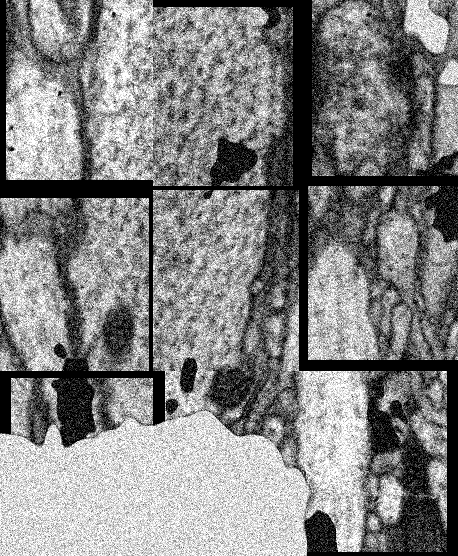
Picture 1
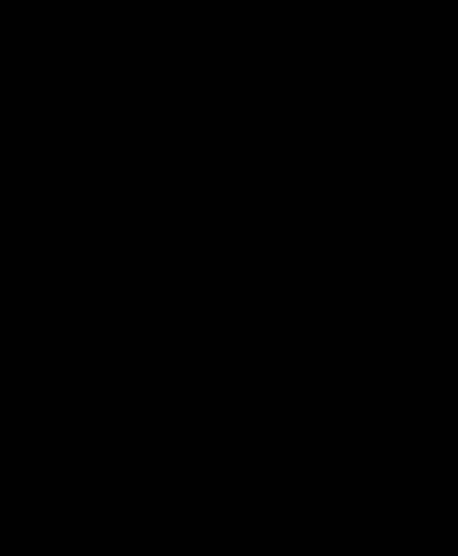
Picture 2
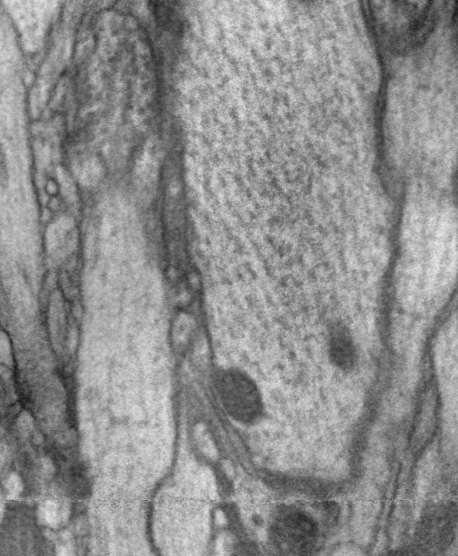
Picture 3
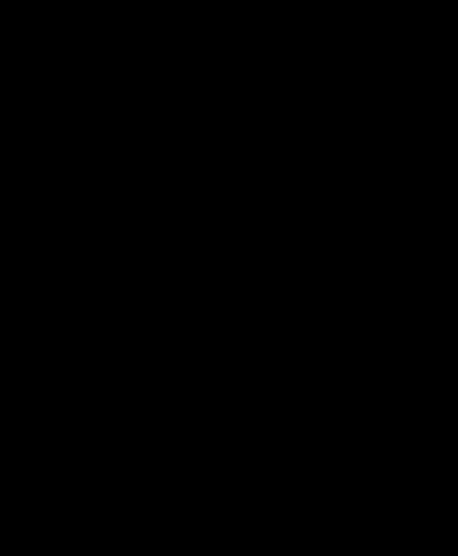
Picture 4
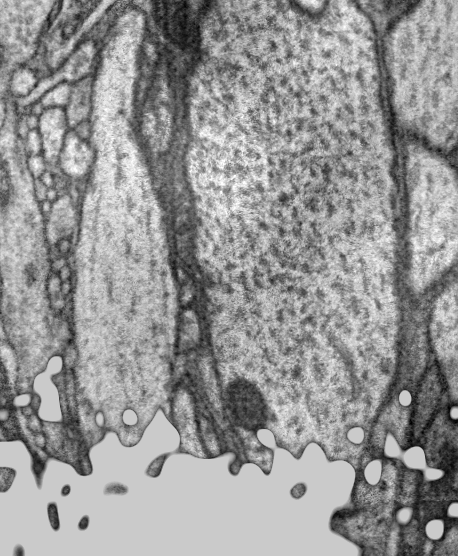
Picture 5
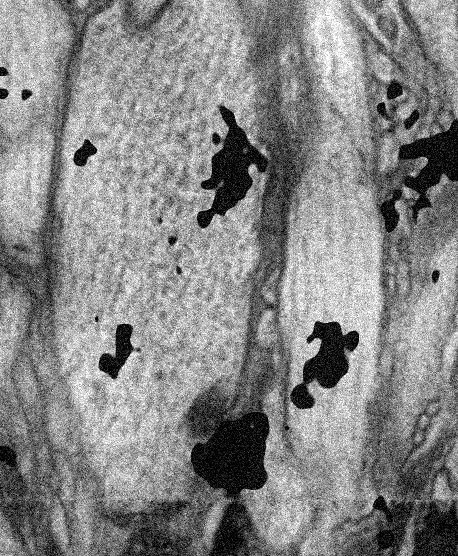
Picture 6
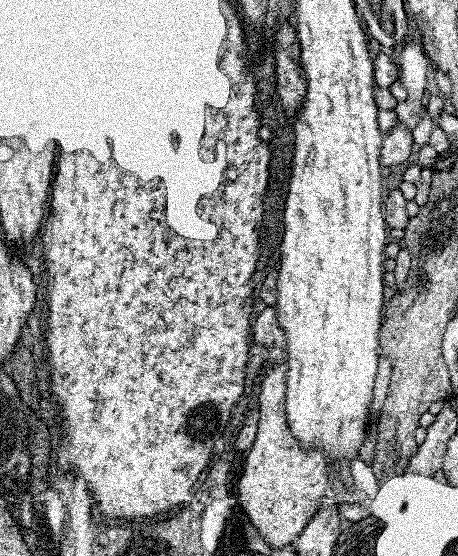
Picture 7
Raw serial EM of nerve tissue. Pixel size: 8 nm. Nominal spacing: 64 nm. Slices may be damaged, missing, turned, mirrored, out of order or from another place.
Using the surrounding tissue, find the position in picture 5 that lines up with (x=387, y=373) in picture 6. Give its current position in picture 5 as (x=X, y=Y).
(x=70, y=373)

